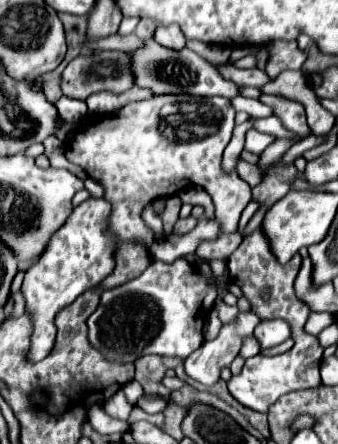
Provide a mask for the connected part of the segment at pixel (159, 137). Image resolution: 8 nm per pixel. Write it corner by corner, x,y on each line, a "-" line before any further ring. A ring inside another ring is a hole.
161,95
161,97
129,103
111,115
99,117
95,121
87,121
87,127
79,131
73,141
67,143
65,155
71,163
81,165
89,177
97,179
105,187
105,199
113,207
109,225
111,225
111,231
115,231
123,241
143,239
151,245
153,235
151,235
151,229
141,219
141,209
153,199
171,197
173,193
191,185
203,187
211,195
217,219
223,223
223,233
235,233
239,215
251,201
251,187
247,181
239,177
235,169
227,173
223,171
223,165
221,165
223,151
233,135
233,127
235,127
235,109
229,99
193,97
193,95
-
167,103
171,103
173,107
163,117
161,109

